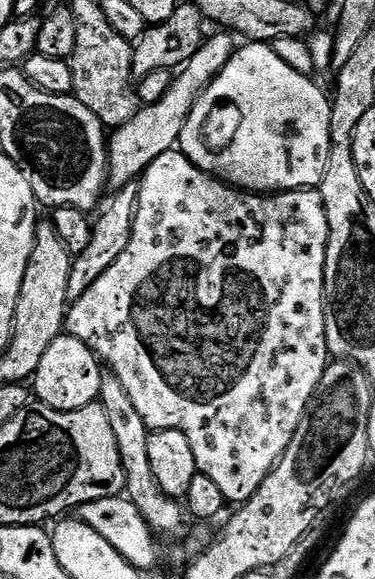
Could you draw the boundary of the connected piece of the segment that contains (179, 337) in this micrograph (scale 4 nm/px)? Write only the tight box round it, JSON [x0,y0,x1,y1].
[66,148,330,503]

